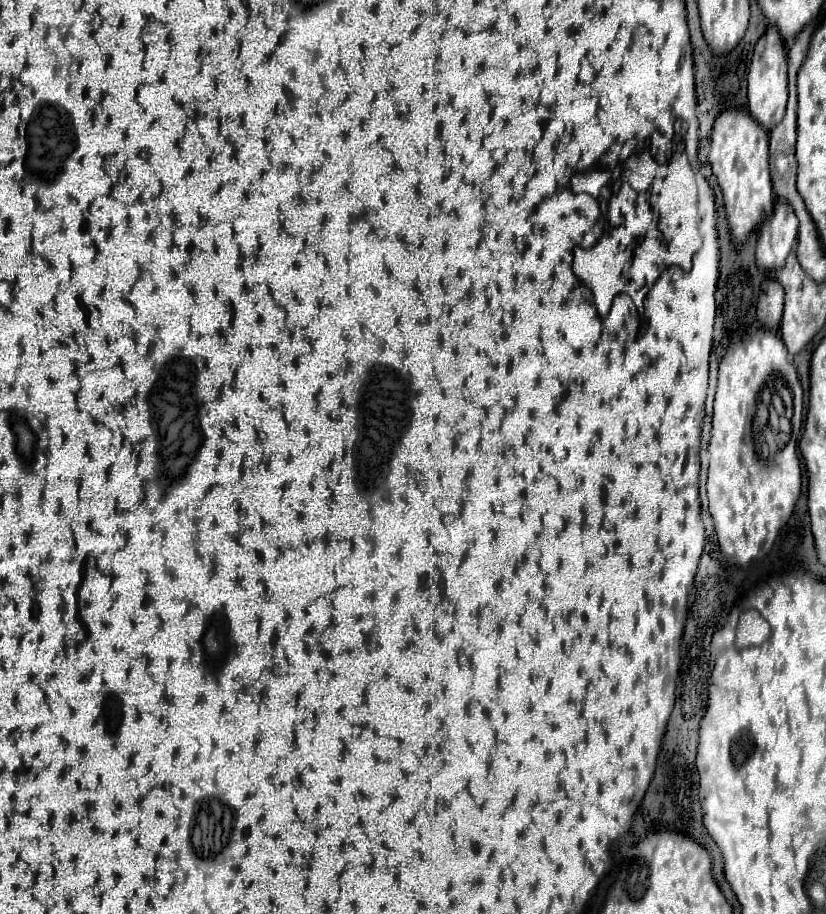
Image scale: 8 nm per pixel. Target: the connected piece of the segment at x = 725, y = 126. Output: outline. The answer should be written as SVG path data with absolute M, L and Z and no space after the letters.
M725 108L713 124L709 166L717 176L723 192L727 220L737 244L745 242L771 212L773 212L773 186L769 176L769 132L749 114L747 108Z

